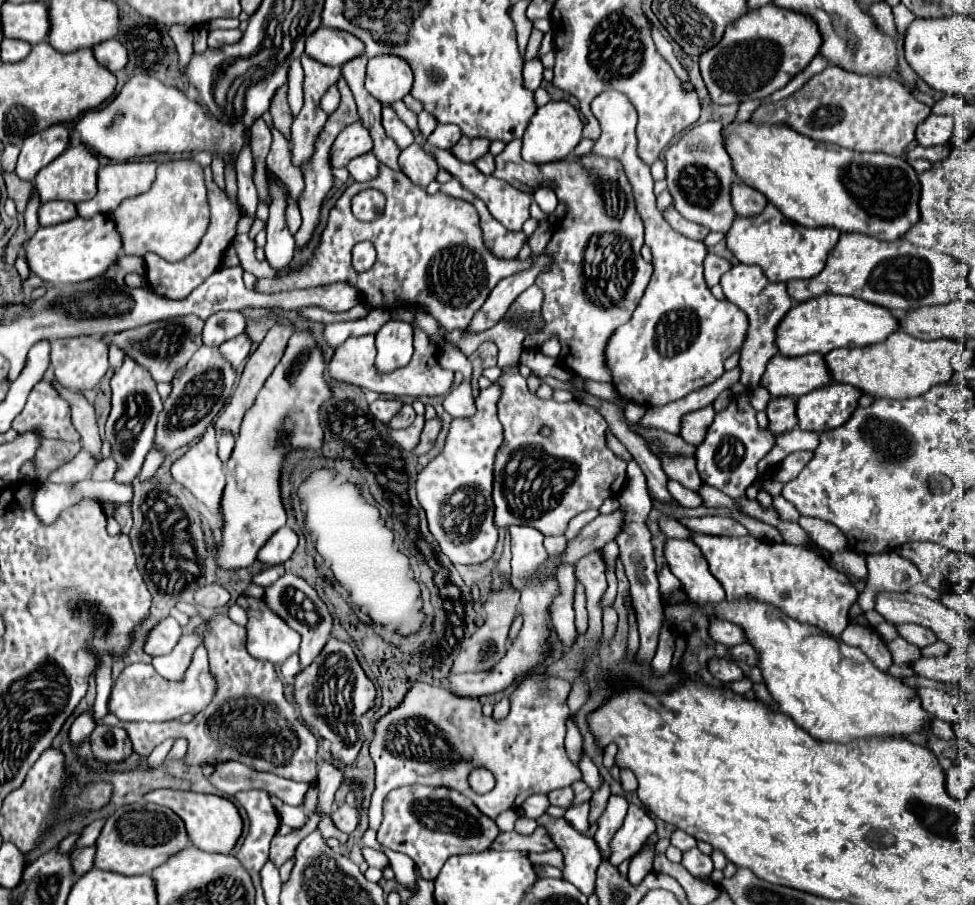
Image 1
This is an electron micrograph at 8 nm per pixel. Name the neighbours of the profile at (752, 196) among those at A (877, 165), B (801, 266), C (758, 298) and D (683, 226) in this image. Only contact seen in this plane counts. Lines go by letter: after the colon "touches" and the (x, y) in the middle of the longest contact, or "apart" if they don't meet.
A: touches (753, 188)
B: touches (752, 214)
C: apart
D: apart

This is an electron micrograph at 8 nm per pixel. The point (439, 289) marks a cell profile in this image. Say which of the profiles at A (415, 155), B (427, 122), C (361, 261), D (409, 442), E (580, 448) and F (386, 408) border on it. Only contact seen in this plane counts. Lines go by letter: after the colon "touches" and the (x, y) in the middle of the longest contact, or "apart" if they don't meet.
A: touches (412, 181)
B: apart
C: touches (351, 256)
D: apart
E: touches (442, 327)
F: apart

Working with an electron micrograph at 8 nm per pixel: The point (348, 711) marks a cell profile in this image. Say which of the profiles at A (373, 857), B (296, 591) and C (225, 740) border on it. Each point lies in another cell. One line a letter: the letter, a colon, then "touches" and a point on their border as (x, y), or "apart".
A: apart
B: touches (318, 655)
C: touches (305, 722)

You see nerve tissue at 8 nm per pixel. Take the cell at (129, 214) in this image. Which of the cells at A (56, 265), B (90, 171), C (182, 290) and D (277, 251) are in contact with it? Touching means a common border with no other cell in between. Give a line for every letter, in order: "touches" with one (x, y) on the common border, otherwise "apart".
A: touches (116, 232)
B: apart
C: touches (201, 236)
D: apart

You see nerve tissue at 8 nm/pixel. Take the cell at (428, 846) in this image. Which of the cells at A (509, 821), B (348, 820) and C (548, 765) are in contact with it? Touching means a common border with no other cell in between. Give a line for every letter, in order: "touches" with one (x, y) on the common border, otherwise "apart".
A: touches (497, 825)
B: apart
C: touches (442, 786)

